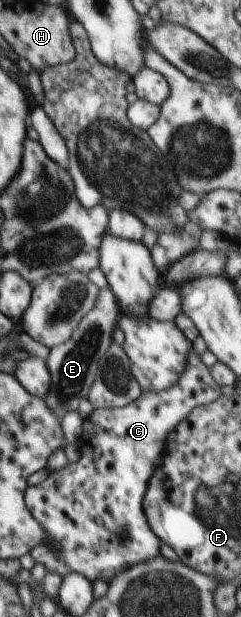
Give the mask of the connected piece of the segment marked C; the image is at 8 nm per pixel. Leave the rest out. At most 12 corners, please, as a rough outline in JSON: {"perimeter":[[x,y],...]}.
{"perimeter":[[192,345],[171,388],[93,408],[28,486],[35,563],[92,583],[160,556],[142,501],[166,433],[221,396]]}

